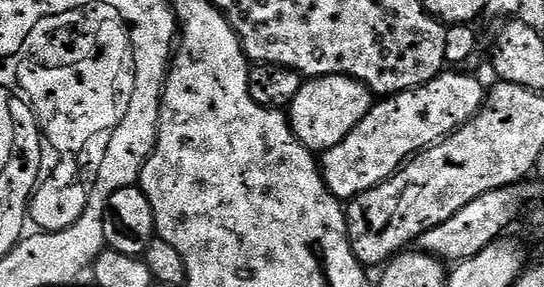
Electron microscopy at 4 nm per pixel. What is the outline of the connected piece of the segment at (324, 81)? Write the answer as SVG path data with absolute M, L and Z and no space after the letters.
M319 76L303 83L290 103L288 115L296 138L300 138L302 145L311 152L321 154L344 142L344 138L352 134L354 127L370 113L375 103L370 89L350 76Z

